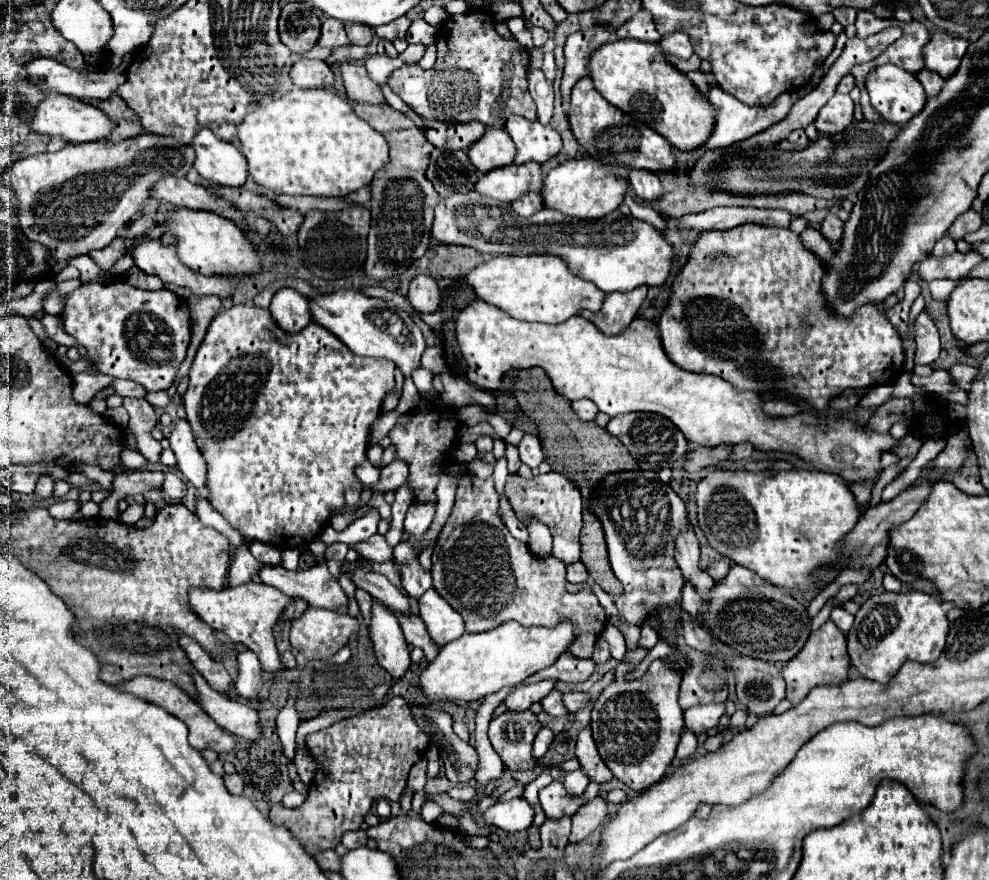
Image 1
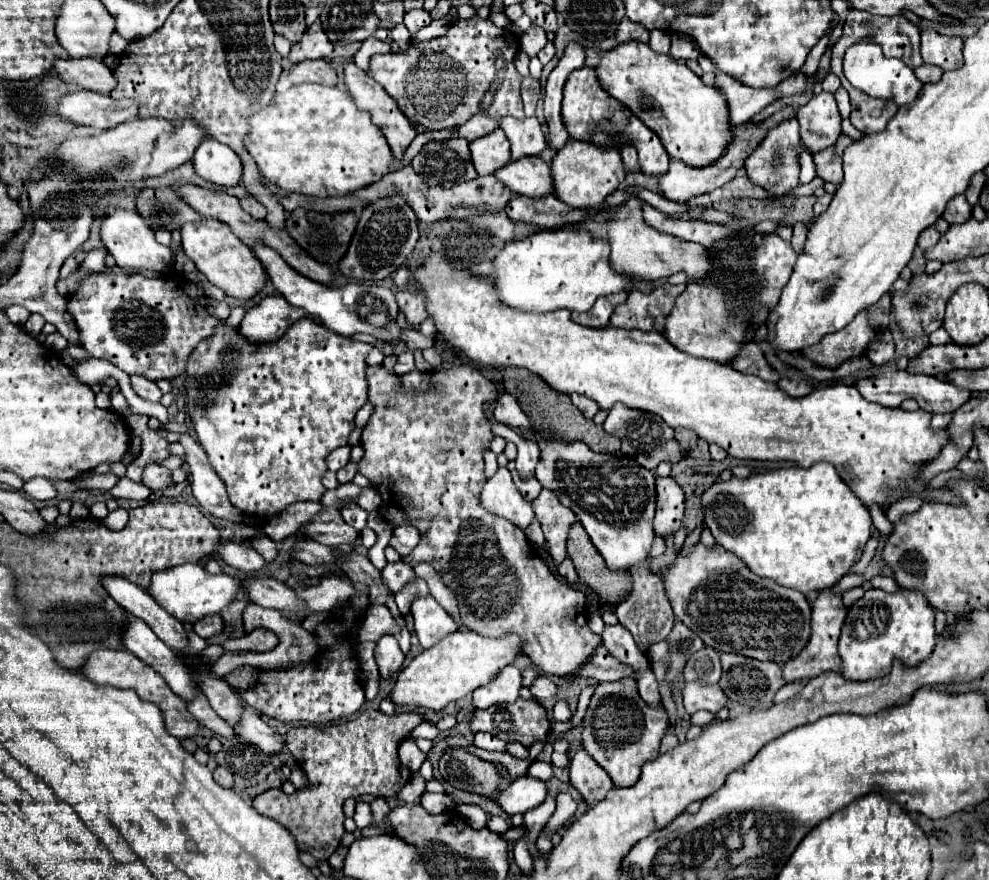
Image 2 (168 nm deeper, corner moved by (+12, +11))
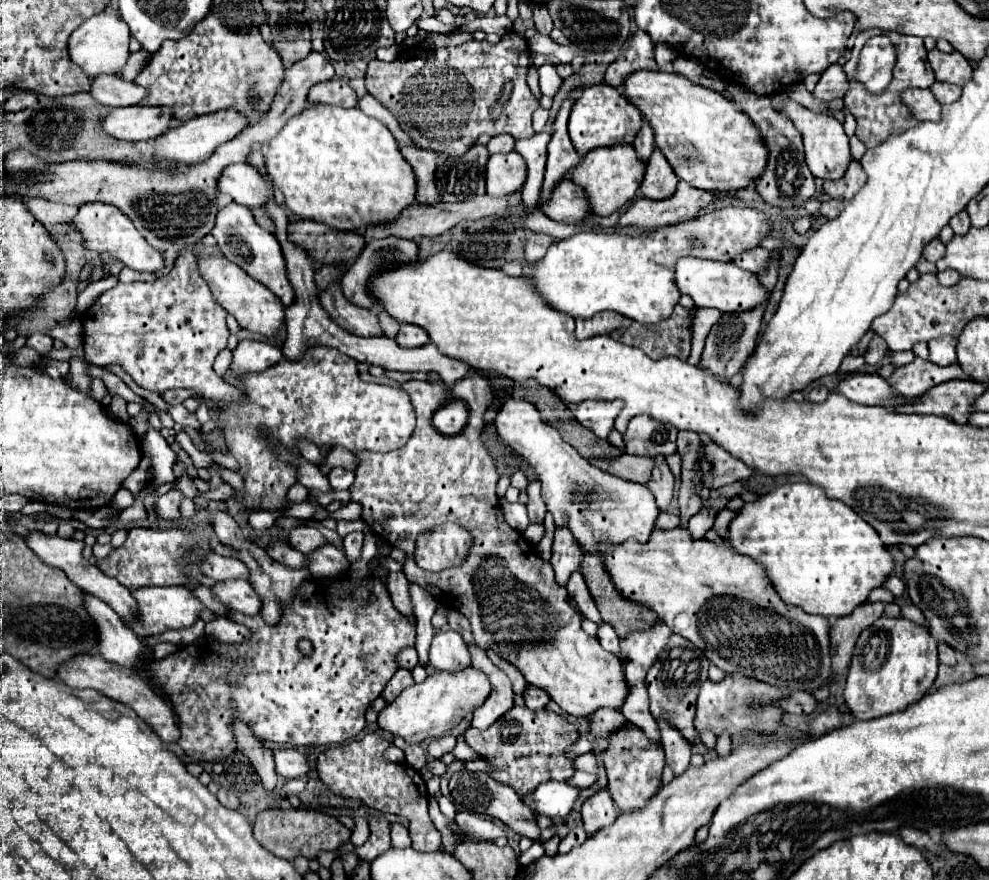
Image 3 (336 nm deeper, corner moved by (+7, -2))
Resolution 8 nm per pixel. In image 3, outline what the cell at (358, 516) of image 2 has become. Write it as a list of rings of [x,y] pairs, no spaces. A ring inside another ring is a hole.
[[[361,531],[349,533],[349,535],[343,539],[343,553],[345,553],[345,557],[349,559],[349,563],[361,559],[361,547],[363,547],[363,533],[361,533]]]

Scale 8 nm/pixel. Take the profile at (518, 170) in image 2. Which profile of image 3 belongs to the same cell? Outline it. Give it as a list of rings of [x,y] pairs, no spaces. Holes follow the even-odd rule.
[[[569,179],[561,181],[557,185],[557,191],[553,189],[553,197],[541,203],[541,209],[553,221],[563,221],[563,223],[581,223],[591,215],[585,191]]]

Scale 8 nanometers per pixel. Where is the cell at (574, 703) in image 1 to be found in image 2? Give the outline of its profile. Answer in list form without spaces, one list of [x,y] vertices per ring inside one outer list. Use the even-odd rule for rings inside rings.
[[[538,676],[536,682],[532,684],[530,692],[532,692],[532,696],[534,696],[536,700],[544,700],[544,698],[552,698],[552,696],[556,696],[558,686],[556,686],[550,678],[546,678],[546,676]]]

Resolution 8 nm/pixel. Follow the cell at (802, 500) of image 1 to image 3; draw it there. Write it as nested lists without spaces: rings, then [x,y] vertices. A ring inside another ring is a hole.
[[[787,483],[763,495],[753,503],[745,503],[729,527],[729,543],[741,553],[761,563],[771,577],[777,593],[789,605],[801,607],[805,613],[821,617],[847,617],[855,607],[869,599],[869,593],[891,577],[895,561],[877,531],[865,523],[849,505],[825,497],[823,489],[811,483]]]

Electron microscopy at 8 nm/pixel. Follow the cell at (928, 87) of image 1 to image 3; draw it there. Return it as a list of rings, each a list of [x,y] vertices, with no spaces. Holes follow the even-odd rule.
[[[933,83],[931,93],[937,97],[939,103],[955,103],[961,97],[961,87],[959,85],[951,85],[951,83]]]

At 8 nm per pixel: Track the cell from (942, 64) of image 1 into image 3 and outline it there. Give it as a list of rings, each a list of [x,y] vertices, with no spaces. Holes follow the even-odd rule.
[[[933,49],[933,51],[929,51],[929,63],[931,63],[933,71],[935,71],[937,81],[965,85],[973,77],[971,63],[959,51],[941,53],[941,51]]]

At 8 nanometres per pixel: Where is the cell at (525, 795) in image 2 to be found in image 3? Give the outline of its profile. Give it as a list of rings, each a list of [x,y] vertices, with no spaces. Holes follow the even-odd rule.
[[[545,781],[533,793],[535,811],[541,815],[547,815],[551,819],[567,817],[575,805],[579,793],[581,793],[579,787],[573,787],[565,781]]]

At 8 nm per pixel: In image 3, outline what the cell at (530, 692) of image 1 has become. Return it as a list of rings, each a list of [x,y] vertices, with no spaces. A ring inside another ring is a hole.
[[[473,645],[473,647],[469,647],[469,651],[471,651],[473,667],[483,671],[489,677],[489,681],[491,681],[491,695],[479,709],[473,711],[473,721],[471,721],[473,727],[487,729],[503,713],[507,713],[513,707],[513,695],[515,693],[511,691],[509,677],[489,661],[489,657],[485,655],[485,651],[481,651],[481,647]]]

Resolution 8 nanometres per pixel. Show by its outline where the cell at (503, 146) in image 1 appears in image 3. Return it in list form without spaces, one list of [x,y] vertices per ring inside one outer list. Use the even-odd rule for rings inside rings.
[[[495,153],[487,163],[487,195],[503,197],[521,191],[527,165],[519,153]]]

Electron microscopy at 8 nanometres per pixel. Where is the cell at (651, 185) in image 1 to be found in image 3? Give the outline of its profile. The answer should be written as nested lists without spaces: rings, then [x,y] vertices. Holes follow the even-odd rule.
[[[643,119],[643,125],[641,125],[641,131],[637,133],[637,137],[635,137],[635,141],[633,141],[633,147],[635,147],[635,151],[637,151],[637,155],[641,157],[641,159],[649,159],[651,157],[651,153],[653,153],[653,149],[655,149],[655,139],[653,139],[653,129],[651,129],[651,125],[647,123],[647,119]]]

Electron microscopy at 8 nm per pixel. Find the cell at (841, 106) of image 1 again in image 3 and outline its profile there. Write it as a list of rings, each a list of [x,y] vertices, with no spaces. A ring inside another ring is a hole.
[[[787,101],[783,115],[787,115],[793,125],[801,131],[803,135],[803,143],[805,143],[805,161],[813,173],[813,177],[819,177],[823,181],[835,181],[841,179],[843,173],[847,171],[849,163],[851,163],[851,151],[849,151],[849,137],[843,131],[843,125],[829,115],[821,115],[821,113],[813,113],[805,107],[801,107],[795,101]]]

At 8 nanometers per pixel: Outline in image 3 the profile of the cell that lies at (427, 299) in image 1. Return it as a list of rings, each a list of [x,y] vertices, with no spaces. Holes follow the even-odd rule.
[[[401,325],[397,337],[395,337],[397,345],[403,349],[413,349],[413,347],[423,347],[429,343],[429,337],[423,329],[419,329],[417,325]]]

